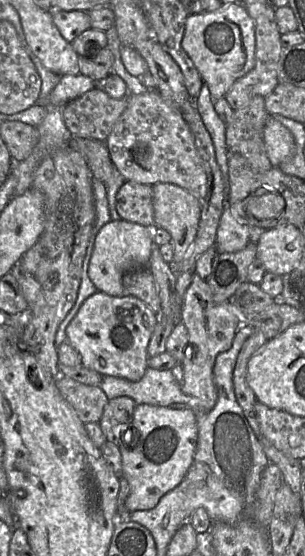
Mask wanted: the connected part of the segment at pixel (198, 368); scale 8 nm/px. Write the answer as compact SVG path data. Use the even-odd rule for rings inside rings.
M195 272L185 293L182 303L182 323L188 332L189 343L185 348L185 357L181 363L183 393L194 398L205 412L210 411L217 401L217 388L213 381L213 367L217 355L230 349L238 330L237 312L228 302L214 301L211 289L206 280Z

